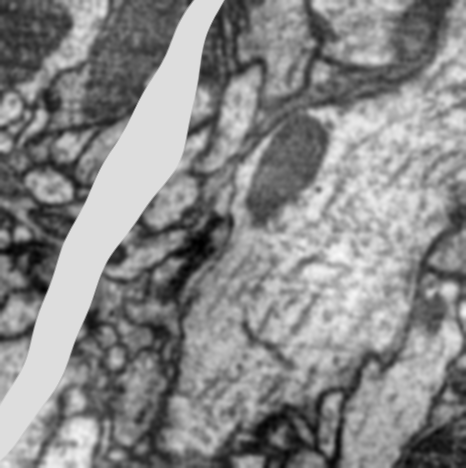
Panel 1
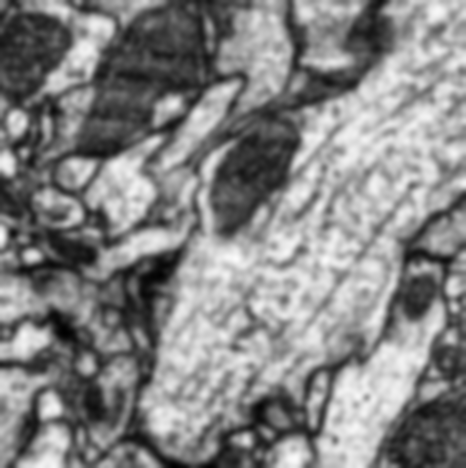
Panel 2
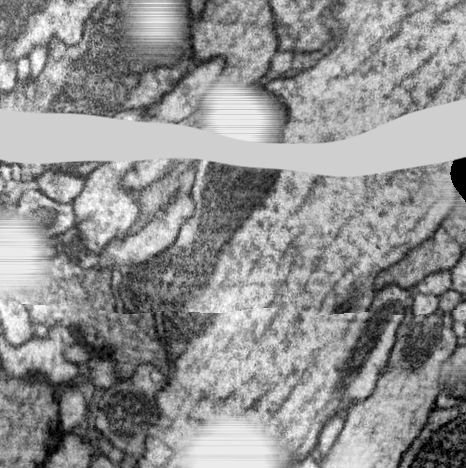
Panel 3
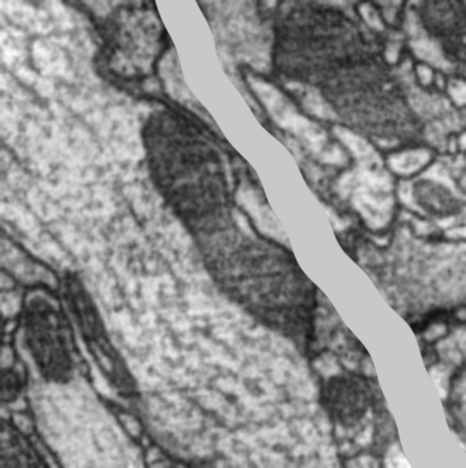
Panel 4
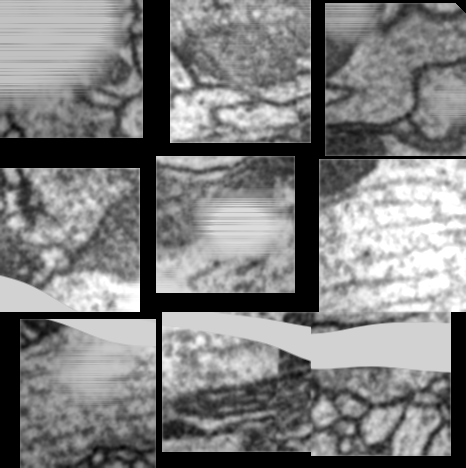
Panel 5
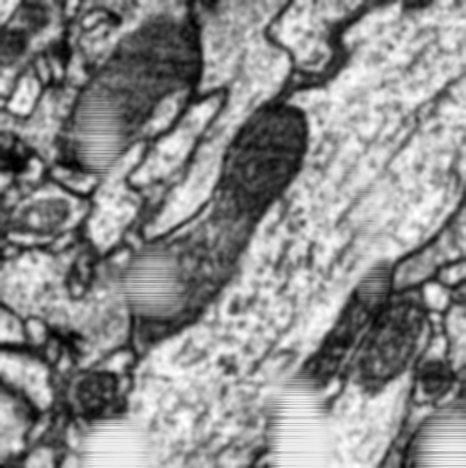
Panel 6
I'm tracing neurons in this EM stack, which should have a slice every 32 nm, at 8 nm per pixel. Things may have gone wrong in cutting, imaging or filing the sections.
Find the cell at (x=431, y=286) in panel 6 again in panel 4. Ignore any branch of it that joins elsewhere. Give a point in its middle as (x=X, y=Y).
(x=8, y=305)

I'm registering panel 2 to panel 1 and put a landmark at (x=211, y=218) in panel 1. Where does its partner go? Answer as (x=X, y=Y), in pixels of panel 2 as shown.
(x=178, y=215)

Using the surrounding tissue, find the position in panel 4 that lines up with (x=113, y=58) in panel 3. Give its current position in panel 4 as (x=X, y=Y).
(x=348, y=73)

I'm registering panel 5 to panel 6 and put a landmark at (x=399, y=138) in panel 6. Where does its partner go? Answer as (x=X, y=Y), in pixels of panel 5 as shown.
(x=431, y=240)

